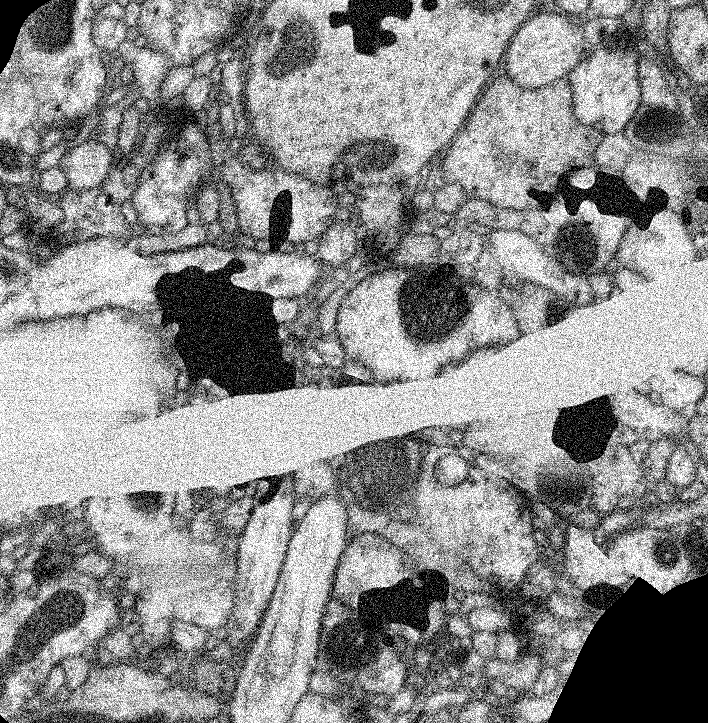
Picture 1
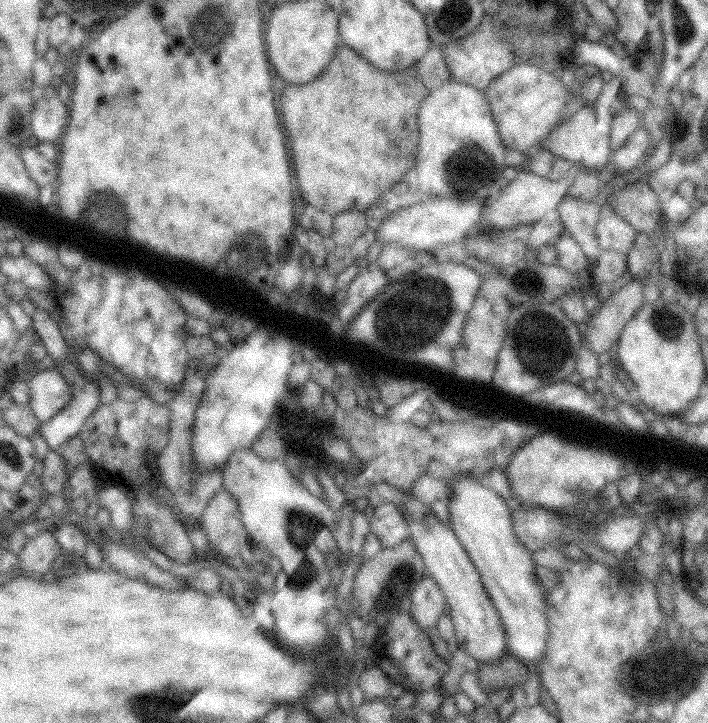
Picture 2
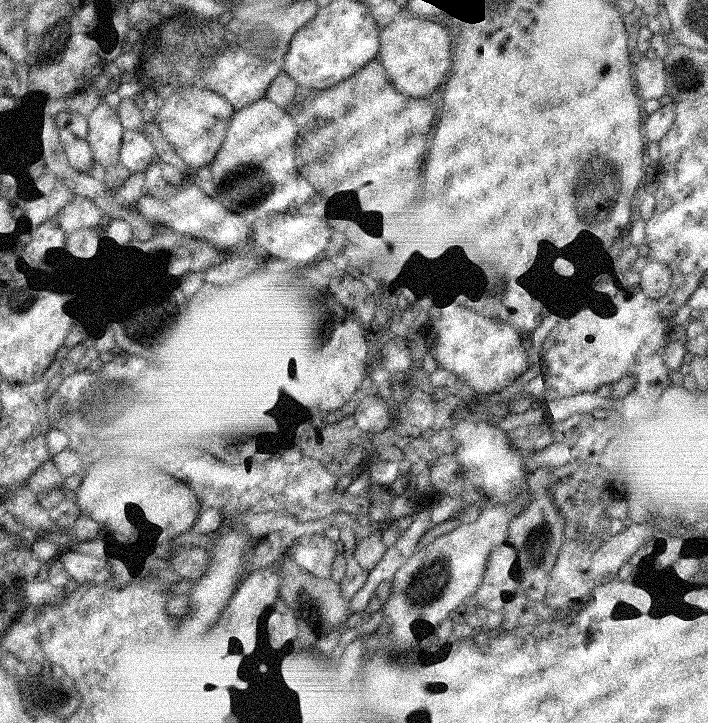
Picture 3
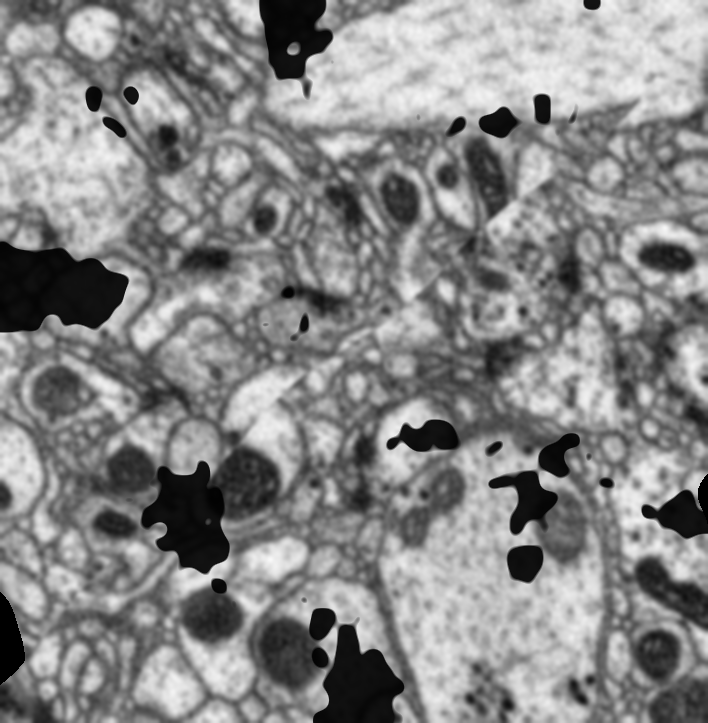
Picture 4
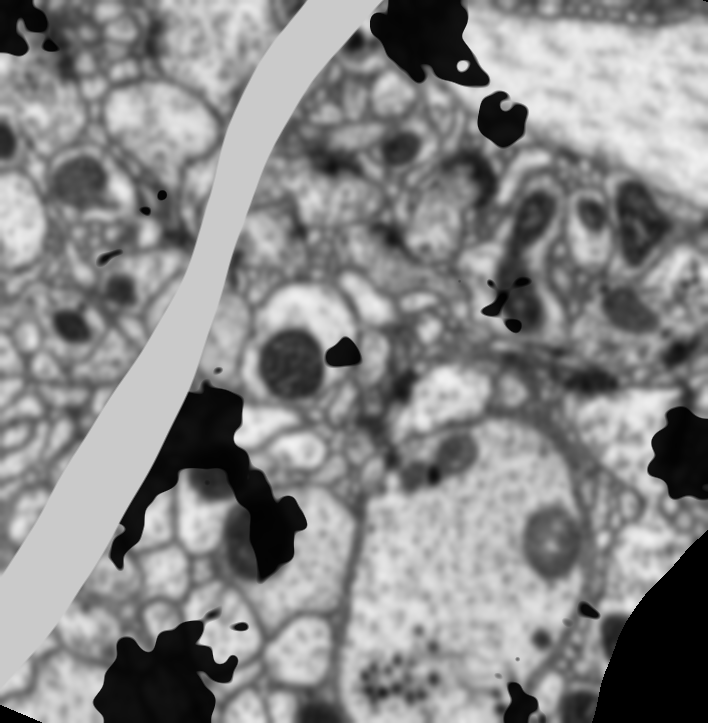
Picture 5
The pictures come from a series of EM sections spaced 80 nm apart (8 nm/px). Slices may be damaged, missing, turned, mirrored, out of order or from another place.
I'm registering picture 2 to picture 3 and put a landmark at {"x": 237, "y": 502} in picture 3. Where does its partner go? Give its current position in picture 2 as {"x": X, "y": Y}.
{"x": 473, "y": 469}

